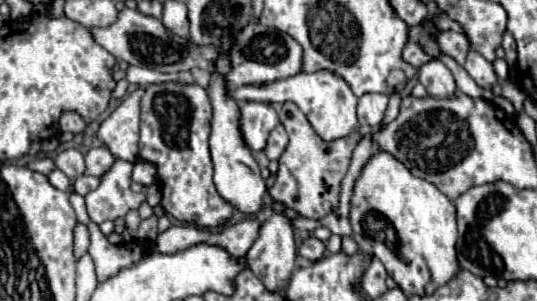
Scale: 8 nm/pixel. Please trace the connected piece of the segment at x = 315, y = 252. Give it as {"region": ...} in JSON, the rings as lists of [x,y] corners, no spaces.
{"region":[[[310,236],[310,238],[306,238],[306,240],[302,242],[302,246],[298,248],[298,254],[300,254],[302,258],[314,262],[314,260],[318,260],[318,258],[322,258],[322,256],[326,254],[326,246],[324,246],[324,242],[320,242],[318,238]]]}

